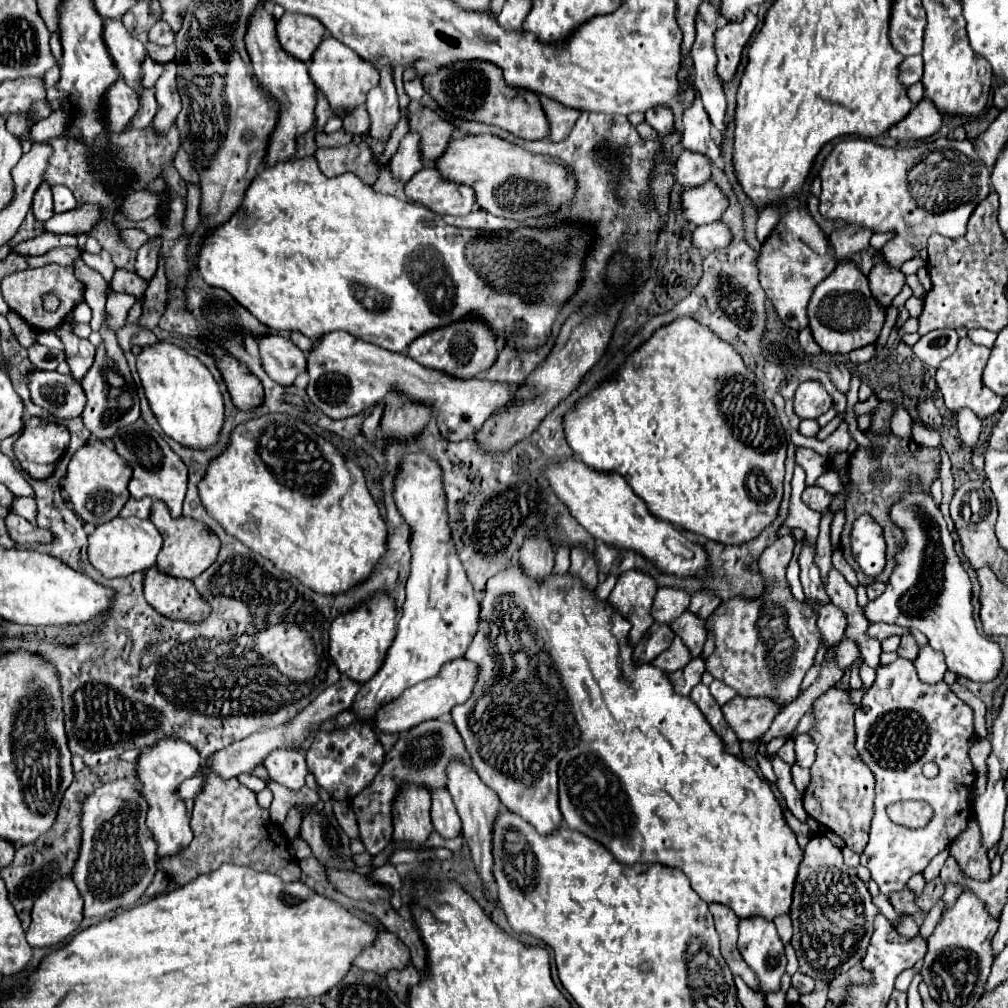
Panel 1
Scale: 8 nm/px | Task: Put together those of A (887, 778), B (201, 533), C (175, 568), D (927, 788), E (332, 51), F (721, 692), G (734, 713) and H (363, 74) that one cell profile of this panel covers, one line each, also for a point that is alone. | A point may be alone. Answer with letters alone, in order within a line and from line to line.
A D
B C
E H
F
G

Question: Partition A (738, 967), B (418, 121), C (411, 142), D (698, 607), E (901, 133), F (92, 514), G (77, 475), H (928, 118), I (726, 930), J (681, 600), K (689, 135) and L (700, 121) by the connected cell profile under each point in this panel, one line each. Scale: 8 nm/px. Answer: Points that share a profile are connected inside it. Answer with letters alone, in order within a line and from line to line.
A I
B
C
D
E H
F G
J
K L

